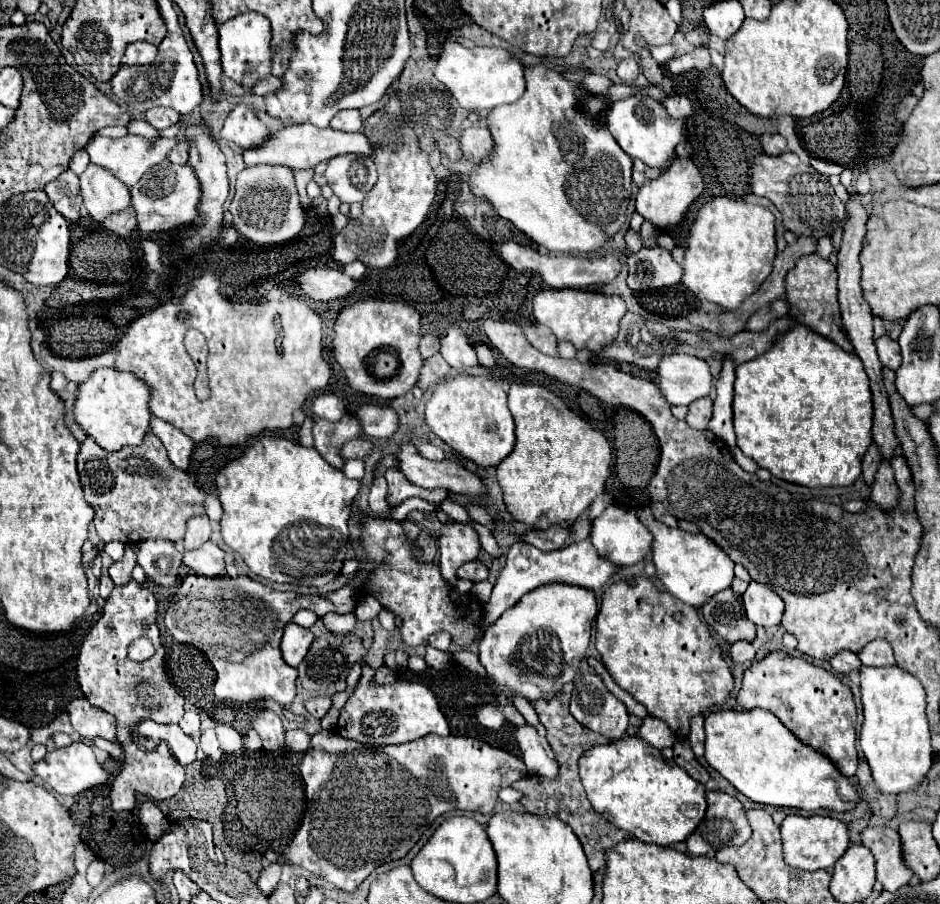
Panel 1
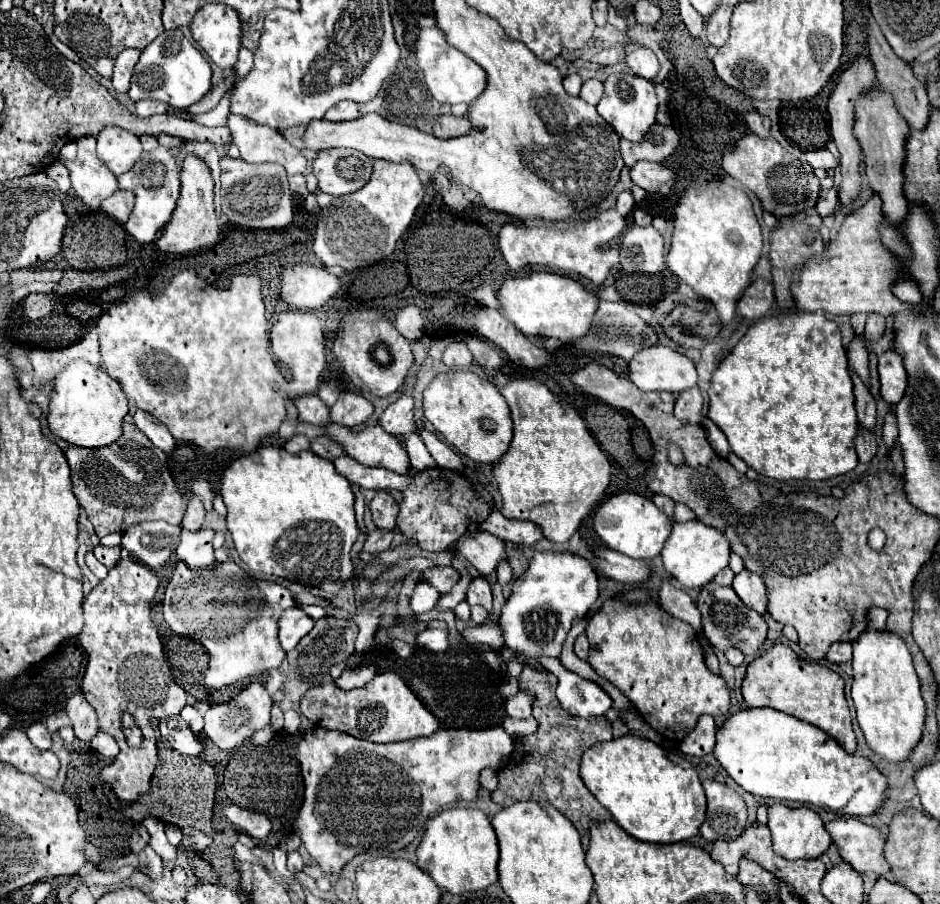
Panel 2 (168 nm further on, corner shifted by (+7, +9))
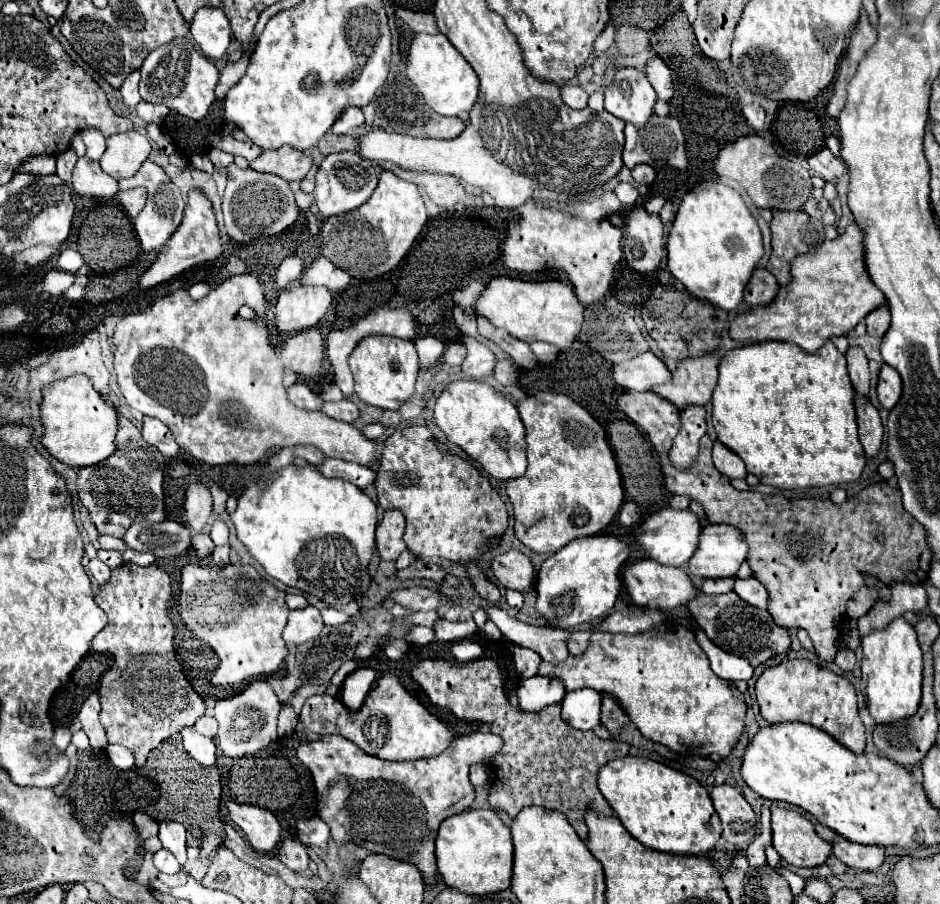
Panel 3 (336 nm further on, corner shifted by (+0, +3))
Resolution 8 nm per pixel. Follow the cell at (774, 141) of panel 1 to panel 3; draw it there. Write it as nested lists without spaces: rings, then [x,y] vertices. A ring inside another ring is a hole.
[[[753,103],[753,105],[745,105],[743,107],[743,115],[747,119],[747,123],[755,129],[755,131],[763,131],[765,129],[765,111],[761,105]]]

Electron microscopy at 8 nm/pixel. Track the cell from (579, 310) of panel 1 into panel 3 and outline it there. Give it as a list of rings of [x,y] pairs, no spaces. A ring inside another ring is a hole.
[[[503,275],[493,277],[475,301],[475,313],[485,317],[495,327],[503,327],[519,341],[547,341],[559,349],[571,347],[583,325],[583,305],[579,303],[573,289],[559,281],[529,283]]]

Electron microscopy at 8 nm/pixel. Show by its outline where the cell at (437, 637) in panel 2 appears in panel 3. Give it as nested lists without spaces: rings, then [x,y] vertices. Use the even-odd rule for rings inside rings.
[[[579,689],[575,693],[567,693],[561,707],[563,721],[575,729],[589,731],[599,725],[601,695],[595,689]]]

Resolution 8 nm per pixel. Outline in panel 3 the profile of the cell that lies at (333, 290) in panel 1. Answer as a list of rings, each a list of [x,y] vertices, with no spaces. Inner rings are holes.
[[[293,285],[285,289],[275,303],[275,327],[279,333],[299,333],[317,325],[331,305],[331,293],[325,287]]]

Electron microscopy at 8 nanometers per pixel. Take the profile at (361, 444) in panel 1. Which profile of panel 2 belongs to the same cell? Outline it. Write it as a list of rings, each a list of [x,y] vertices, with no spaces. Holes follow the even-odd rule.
[[[316,437],[316,439],[312,439],[310,441],[310,449],[316,455],[320,455],[324,459],[330,459],[330,461],[334,461],[336,457],[346,455],[346,449],[342,445],[336,445],[336,441],[332,441],[330,437]]]

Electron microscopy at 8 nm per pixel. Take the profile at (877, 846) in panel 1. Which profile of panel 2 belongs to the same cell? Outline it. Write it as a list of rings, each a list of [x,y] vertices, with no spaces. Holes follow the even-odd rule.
[[[838,819],[826,823],[832,841],[838,845],[840,855],[858,873],[890,873],[890,865],[884,859],[884,835],[862,821]]]

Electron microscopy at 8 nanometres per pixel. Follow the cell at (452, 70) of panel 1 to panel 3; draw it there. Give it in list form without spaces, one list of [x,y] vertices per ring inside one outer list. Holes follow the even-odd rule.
[[[417,33],[411,41],[407,55],[407,79],[423,95],[425,103],[443,117],[455,117],[461,111],[471,111],[479,95],[479,79],[473,67],[463,59],[463,55],[451,45],[451,41],[441,33]]]

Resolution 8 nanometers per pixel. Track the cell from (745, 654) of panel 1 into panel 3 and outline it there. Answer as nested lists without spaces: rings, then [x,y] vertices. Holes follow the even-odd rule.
[[[703,631],[697,633],[697,641],[703,647],[703,651],[707,653],[707,657],[711,661],[711,669],[715,671],[717,677],[721,677],[725,681],[749,681],[751,679],[753,667],[747,663],[747,659],[725,653],[717,645],[713,645]]]

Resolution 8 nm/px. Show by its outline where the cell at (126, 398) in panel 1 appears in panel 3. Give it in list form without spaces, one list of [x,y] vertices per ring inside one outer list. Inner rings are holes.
[[[73,375],[61,381],[55,381],[47,387],[43,387],[43,403],[41,403],[41,423],[43,423],[43,447],[61,463],[83,469],[87,465],[101,463],[109,455],[115,453],[115,435],[117,435],[117,411],[113,405],[107,405],[103,397],[93,389],[89,377],[85,375]]]

